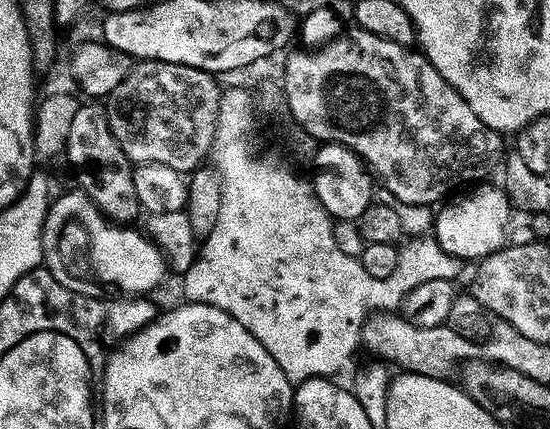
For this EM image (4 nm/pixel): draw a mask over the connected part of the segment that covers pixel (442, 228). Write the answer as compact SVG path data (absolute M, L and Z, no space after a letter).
M490 186L475 187L471 191L475 191L471 196L466 196L463 200L456 201L455 204L447 203L441 209L443 212L437 215L436 239L438 245L458 260L481 262L507 247L508 237L512 232L511 199L501 187L500 189L486 187Z

